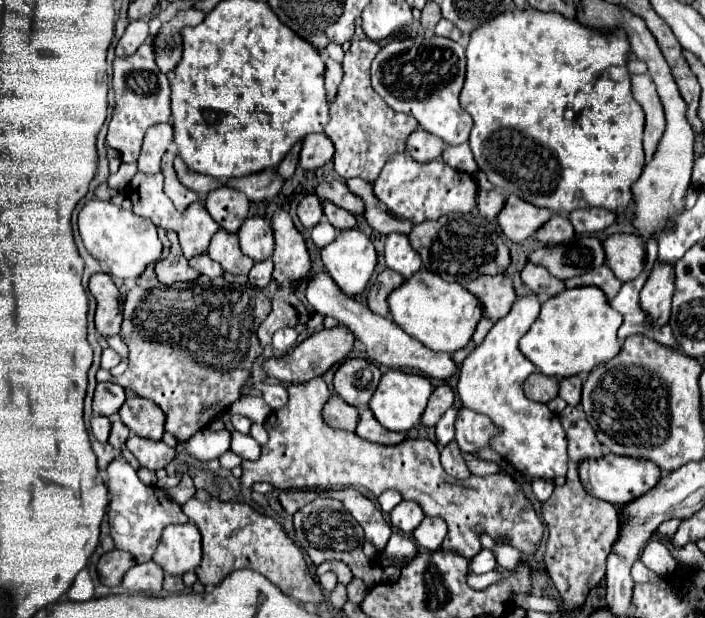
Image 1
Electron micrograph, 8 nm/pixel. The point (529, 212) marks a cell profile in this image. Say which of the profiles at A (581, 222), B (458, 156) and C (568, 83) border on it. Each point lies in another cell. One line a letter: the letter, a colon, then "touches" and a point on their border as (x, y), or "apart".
A: apart
B: apart
C: touches (533, 203)

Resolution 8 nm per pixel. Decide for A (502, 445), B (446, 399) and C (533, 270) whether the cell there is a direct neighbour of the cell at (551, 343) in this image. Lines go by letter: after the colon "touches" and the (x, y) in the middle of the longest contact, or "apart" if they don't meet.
A: touches (523, 335)
B: apart
C: touches (557, 293)

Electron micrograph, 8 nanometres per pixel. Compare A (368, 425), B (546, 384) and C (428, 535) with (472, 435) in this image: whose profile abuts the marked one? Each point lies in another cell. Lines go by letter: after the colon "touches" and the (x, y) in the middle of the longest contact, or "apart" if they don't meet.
A: apart
B: apart
C: apart

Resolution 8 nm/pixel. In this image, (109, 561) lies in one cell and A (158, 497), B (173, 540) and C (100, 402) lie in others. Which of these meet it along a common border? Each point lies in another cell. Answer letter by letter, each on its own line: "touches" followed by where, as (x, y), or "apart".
A: touches (128, 551)
B: apart
C: apart

